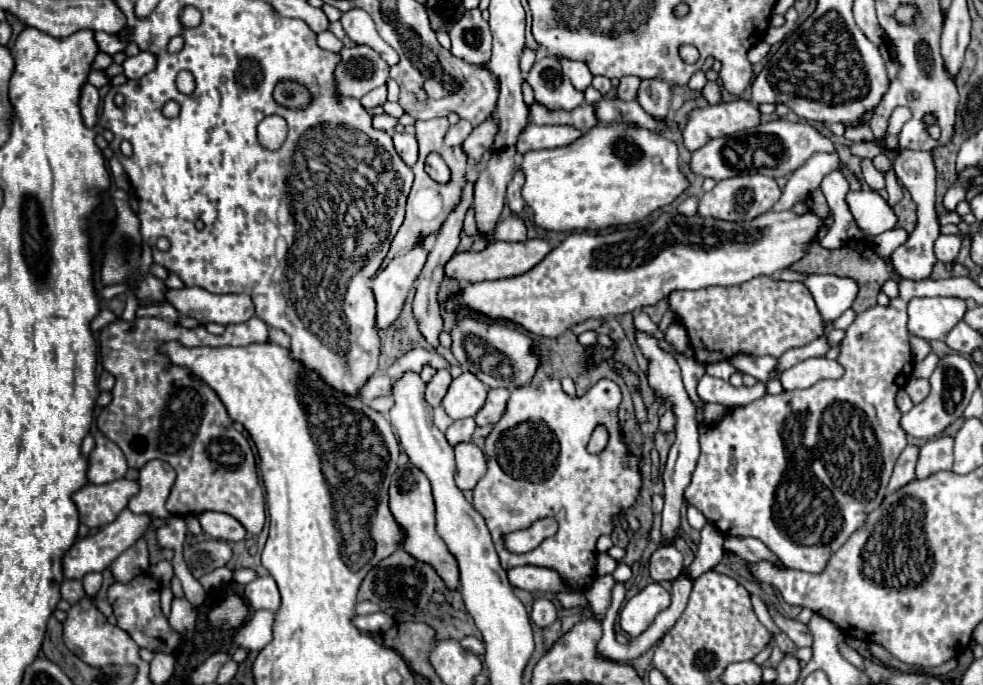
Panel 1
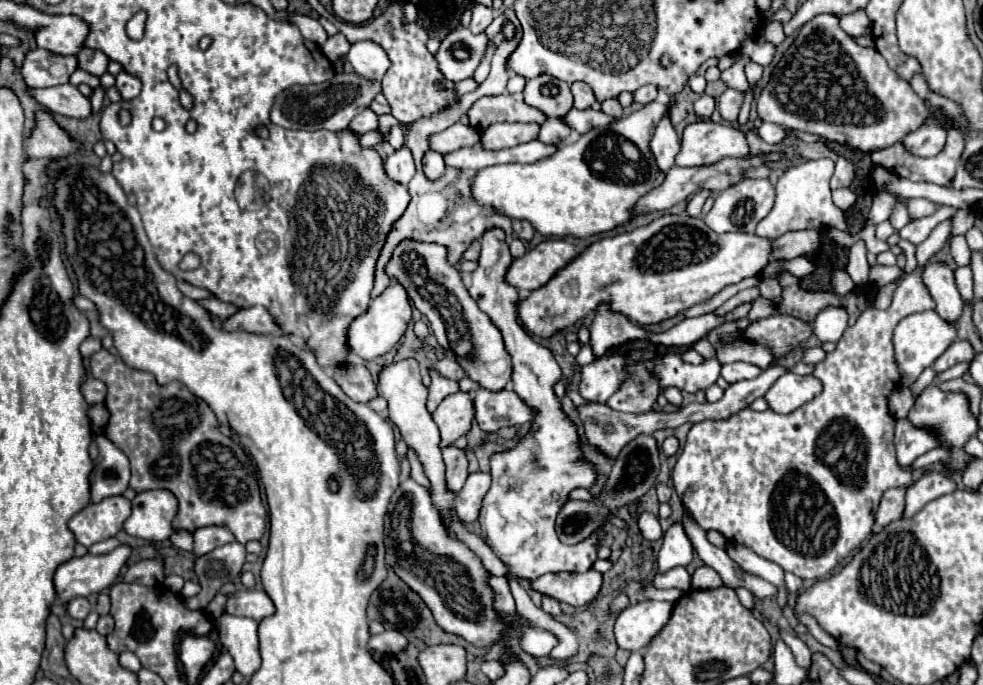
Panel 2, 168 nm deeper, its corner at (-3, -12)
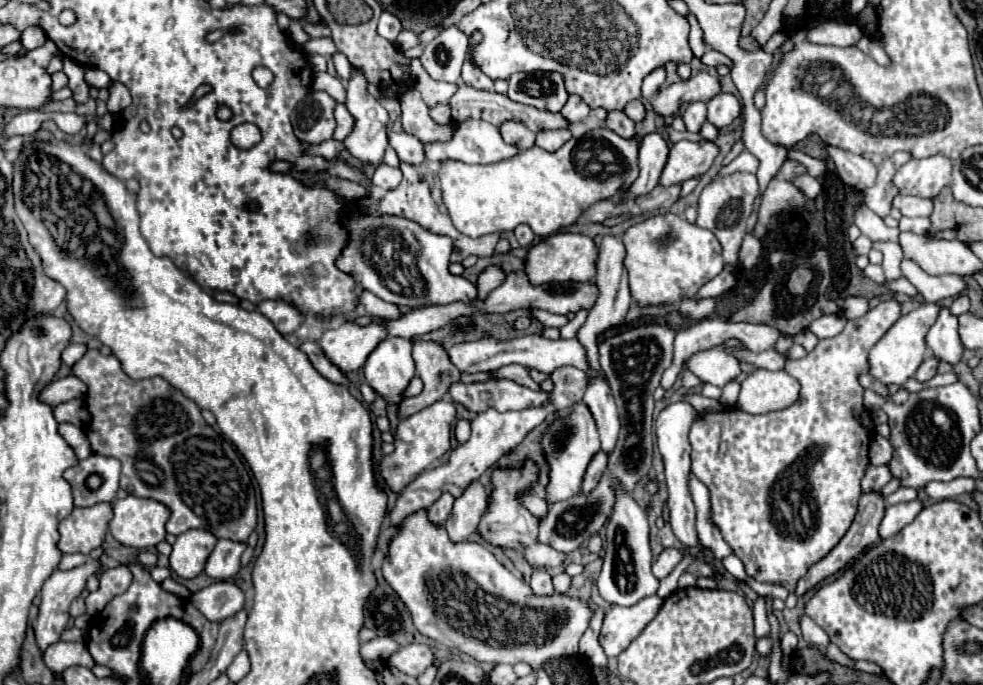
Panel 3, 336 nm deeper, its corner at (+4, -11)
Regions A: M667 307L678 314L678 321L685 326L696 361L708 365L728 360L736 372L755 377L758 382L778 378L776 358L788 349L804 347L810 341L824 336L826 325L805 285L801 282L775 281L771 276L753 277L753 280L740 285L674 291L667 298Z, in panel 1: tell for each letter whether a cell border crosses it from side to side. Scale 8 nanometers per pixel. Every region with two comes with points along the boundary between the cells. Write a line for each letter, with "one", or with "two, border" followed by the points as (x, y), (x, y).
A: two, border (775, 358), (770, 355), (749, 355), (746, 352), (740, 352), (728, 360)

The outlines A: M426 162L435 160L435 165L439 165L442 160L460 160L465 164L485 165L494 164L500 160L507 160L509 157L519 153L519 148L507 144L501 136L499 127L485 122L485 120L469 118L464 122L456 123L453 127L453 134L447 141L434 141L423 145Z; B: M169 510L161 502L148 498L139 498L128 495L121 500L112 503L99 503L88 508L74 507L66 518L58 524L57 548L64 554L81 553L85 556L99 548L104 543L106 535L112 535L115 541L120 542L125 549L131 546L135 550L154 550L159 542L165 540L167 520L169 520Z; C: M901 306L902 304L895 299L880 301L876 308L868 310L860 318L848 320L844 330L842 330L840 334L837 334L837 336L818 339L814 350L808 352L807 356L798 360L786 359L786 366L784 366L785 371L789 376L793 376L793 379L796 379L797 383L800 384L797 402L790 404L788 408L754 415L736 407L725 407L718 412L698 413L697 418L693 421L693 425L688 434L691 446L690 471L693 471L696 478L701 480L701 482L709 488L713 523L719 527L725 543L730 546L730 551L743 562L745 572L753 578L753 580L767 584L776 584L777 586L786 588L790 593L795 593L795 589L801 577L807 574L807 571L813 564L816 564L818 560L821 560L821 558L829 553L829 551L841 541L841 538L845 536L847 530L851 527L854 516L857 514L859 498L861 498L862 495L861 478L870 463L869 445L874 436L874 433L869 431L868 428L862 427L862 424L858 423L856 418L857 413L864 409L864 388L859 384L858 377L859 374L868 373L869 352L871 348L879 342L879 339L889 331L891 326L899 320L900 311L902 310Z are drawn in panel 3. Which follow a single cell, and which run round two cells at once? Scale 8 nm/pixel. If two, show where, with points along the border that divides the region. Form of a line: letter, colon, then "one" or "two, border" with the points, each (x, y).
A: one
B: two, border (112, 503), (112, 516), (107, 524), (108, 533)
C: one

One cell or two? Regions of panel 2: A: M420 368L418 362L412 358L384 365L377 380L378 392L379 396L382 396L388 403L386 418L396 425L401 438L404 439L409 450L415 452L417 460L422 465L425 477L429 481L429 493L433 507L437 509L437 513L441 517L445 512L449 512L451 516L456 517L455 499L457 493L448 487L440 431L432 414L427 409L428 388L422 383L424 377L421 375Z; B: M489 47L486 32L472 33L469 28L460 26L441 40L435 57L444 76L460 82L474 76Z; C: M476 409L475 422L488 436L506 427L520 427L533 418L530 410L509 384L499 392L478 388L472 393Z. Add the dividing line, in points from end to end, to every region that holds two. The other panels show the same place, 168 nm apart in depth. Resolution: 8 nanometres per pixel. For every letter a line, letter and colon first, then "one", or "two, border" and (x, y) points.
A: one
B: one
C: one

